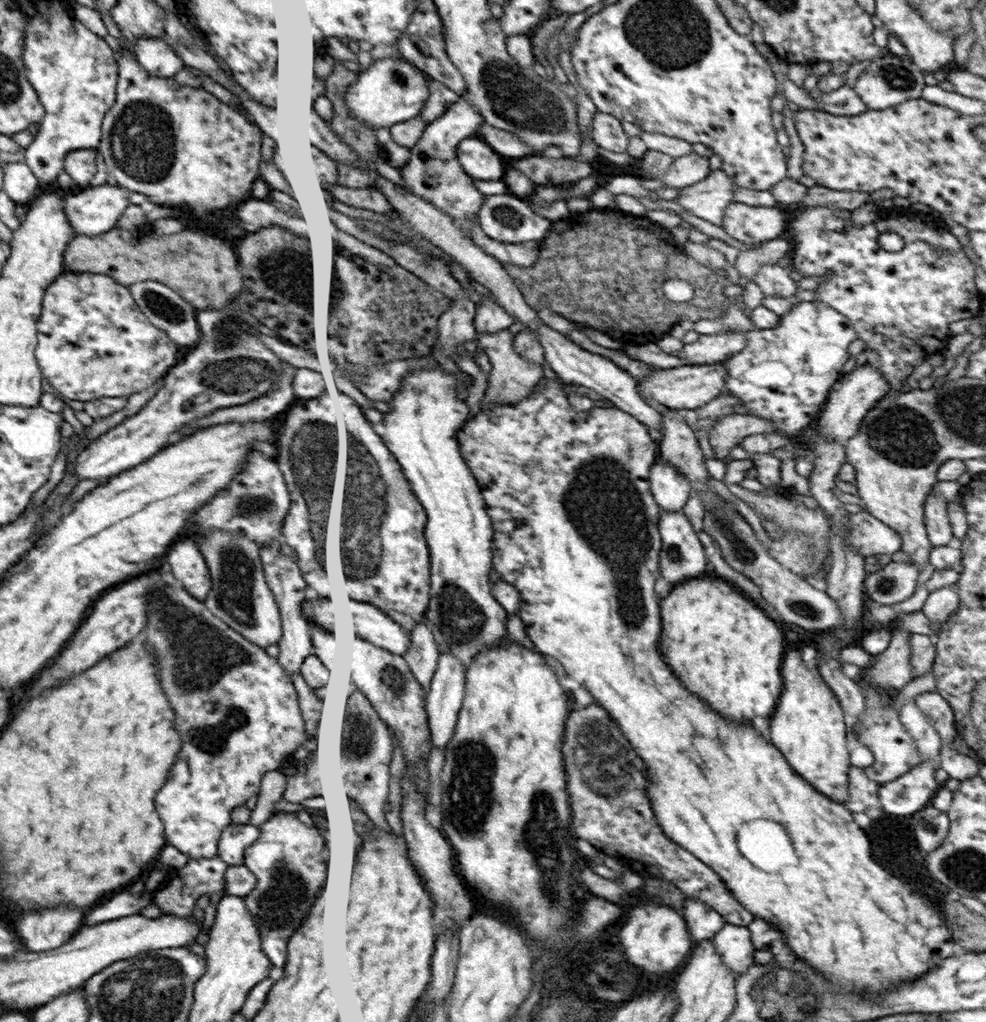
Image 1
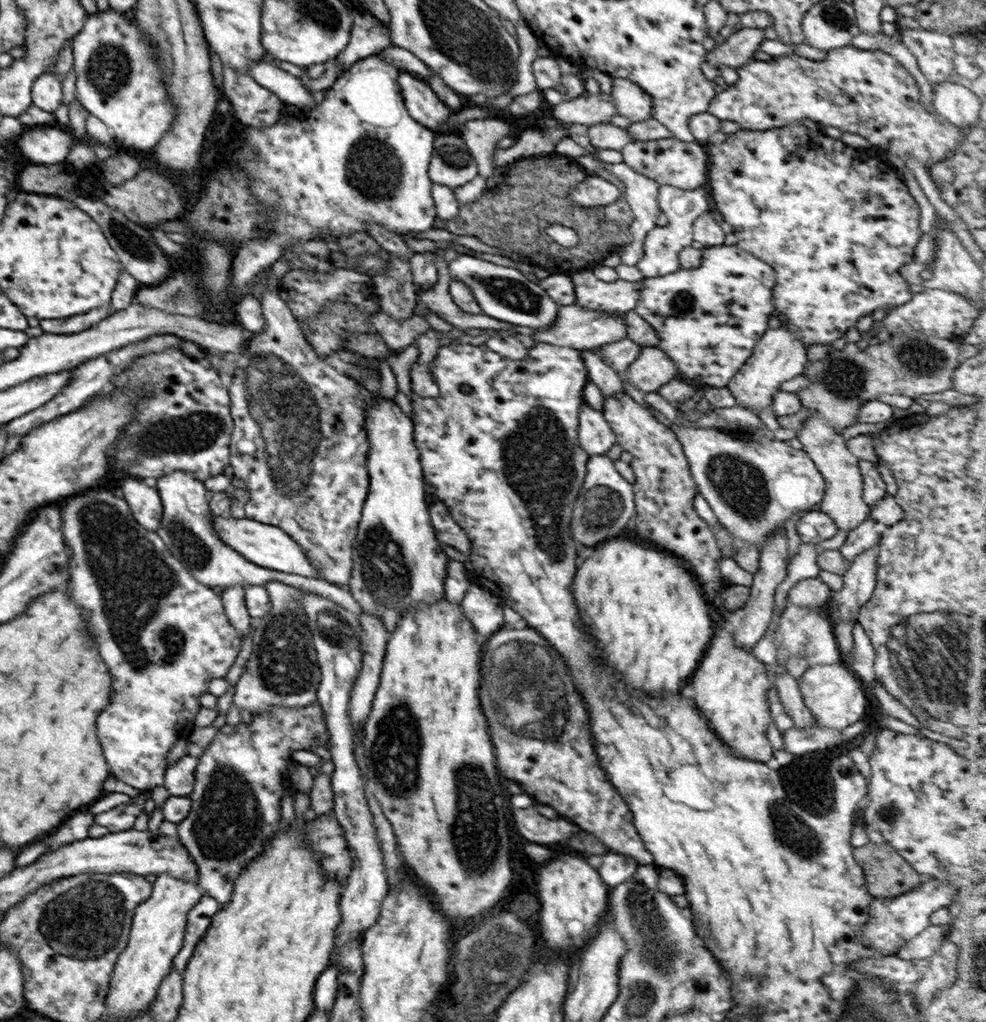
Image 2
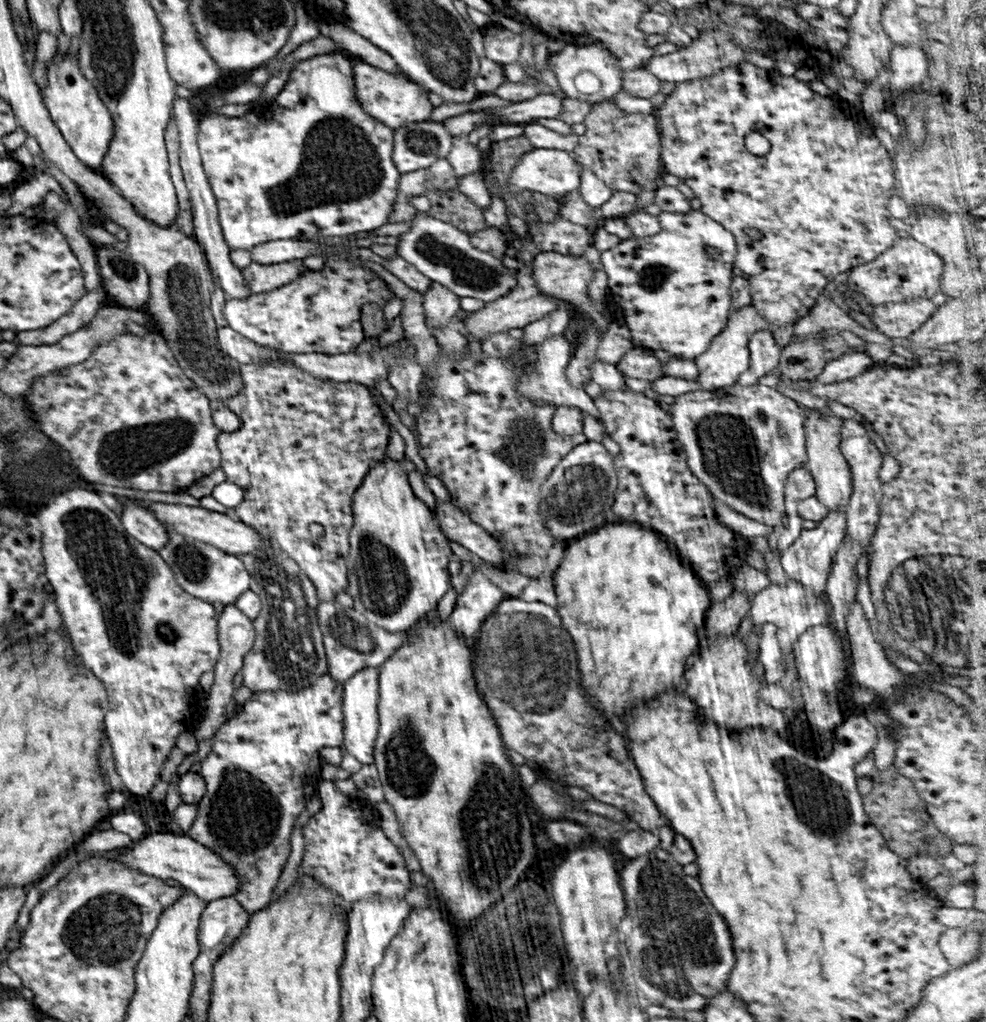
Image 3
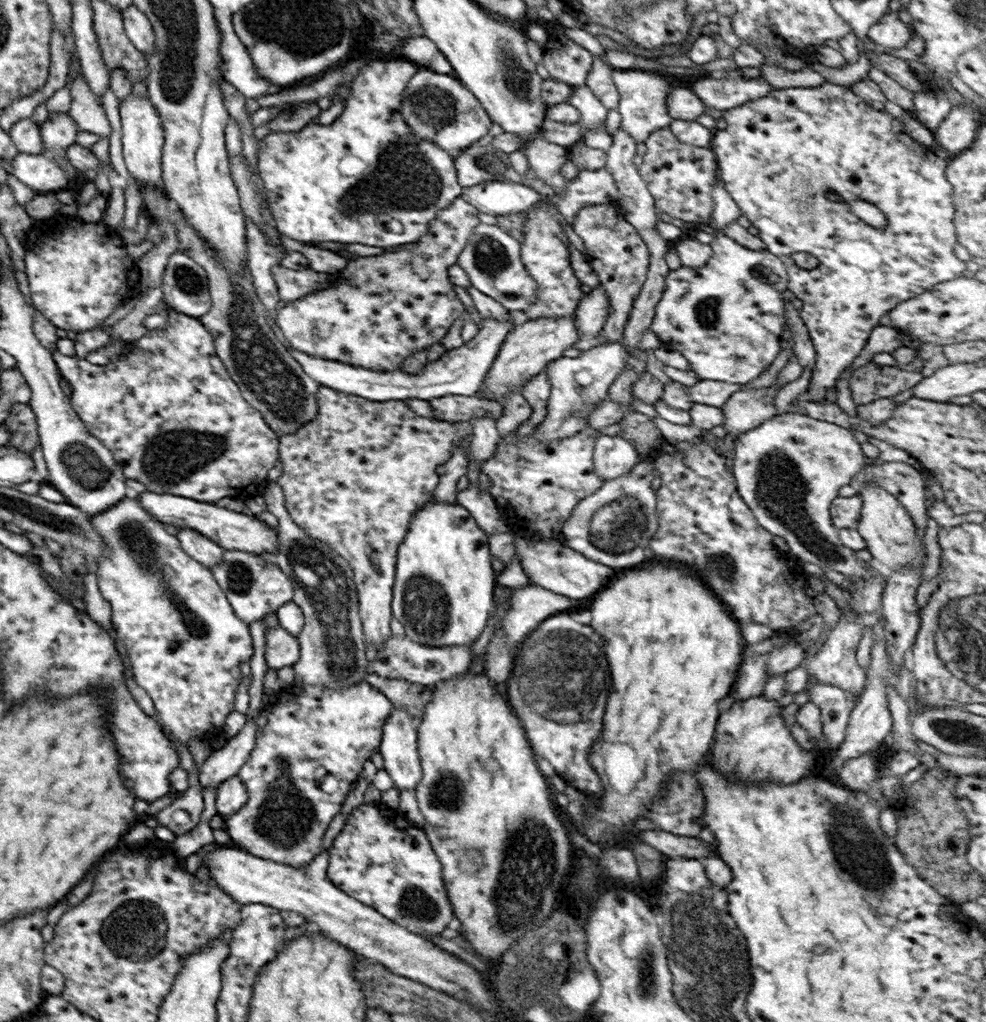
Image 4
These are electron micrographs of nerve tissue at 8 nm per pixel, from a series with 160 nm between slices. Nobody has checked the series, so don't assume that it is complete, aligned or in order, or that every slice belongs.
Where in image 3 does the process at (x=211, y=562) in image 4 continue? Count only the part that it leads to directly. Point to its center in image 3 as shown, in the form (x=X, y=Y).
(x=142, y=524)

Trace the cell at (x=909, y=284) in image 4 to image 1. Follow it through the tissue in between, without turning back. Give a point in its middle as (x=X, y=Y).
(x=902, y=303)

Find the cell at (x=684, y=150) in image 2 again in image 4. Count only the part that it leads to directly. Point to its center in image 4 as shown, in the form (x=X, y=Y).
(x=681, y=178)

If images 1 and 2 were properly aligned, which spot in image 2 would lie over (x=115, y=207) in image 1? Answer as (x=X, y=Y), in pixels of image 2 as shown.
(x=79, y=130)

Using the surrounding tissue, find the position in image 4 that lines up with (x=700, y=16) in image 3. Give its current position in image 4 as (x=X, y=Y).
(x=766, y=43)

